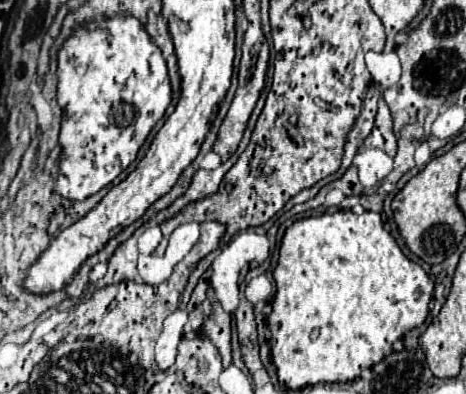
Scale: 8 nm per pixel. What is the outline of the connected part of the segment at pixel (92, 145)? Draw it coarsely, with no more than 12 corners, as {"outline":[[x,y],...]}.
{"outline":[[136,17],[58,51],[56,193],[82,201],[164,117],[166,59]]}

